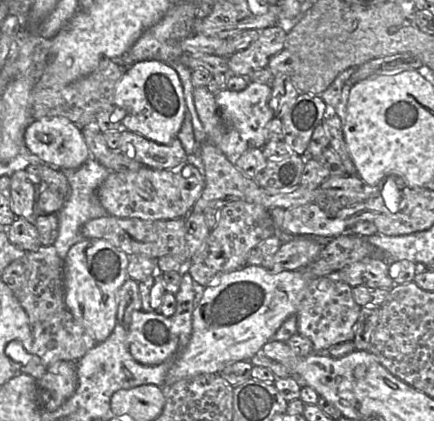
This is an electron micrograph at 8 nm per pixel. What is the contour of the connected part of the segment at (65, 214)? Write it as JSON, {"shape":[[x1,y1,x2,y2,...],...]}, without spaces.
{"shape":[[93,158,88,159,76,169,59,170,64,173,71,187,70,196,65,200,63,207,55,213,58,219,58,236,53,246,58,256,64,260,69,249,84,238,80,231,81,227,89,220,107,216,106,210,98,199,97,189,110,171]]}

